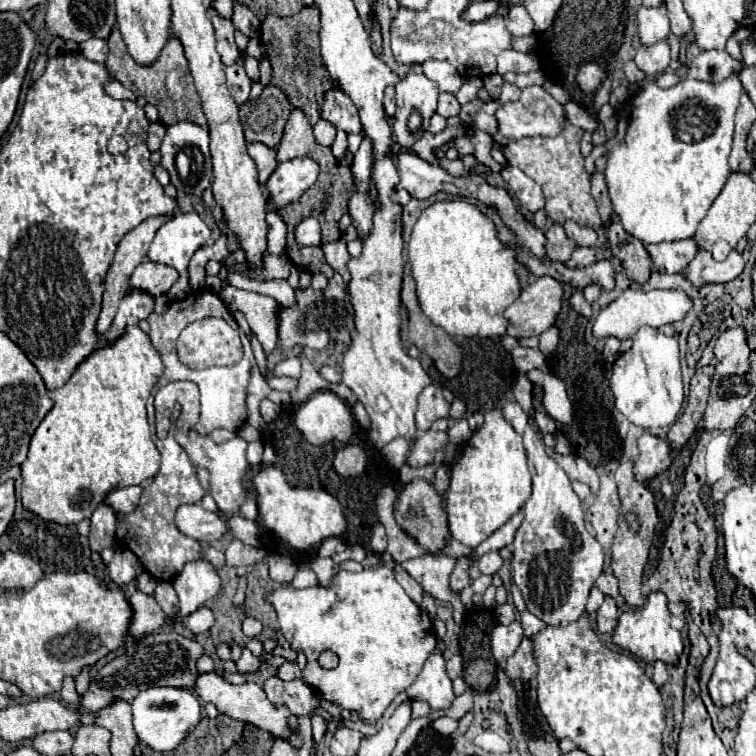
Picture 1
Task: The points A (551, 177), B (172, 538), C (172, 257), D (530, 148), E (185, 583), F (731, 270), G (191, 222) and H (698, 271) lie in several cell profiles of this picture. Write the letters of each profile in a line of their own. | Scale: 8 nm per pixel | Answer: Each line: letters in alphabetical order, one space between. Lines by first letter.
A D
B
C G
E
F H

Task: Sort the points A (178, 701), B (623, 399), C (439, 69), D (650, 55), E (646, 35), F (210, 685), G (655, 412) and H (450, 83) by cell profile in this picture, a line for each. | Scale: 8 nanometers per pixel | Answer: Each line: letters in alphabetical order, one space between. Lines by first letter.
A
B G
C H
D
E
F

